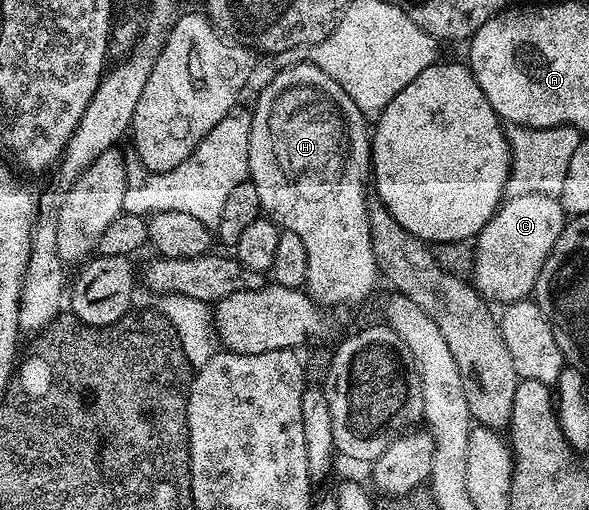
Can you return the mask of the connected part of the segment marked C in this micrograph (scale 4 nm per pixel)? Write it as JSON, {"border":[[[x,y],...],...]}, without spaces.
{"border":[[[514,195],[506,198],[491,217],[491,221],[483,225],[483,229],[475,236],[475,242],[472,244],[471,282],[482,299],[493,305],[496,303],[504,305],[532,296],[539,273],[547,257],[555,250],[555,241],[559,241],[559,233],[563,233],[566,222],[567,216],[561,207],[560,198],[551,195]]]}

